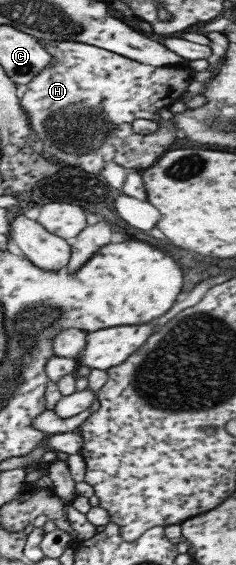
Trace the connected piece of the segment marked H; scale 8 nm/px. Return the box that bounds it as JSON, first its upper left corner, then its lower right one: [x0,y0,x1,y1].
[19,41,192,173]

